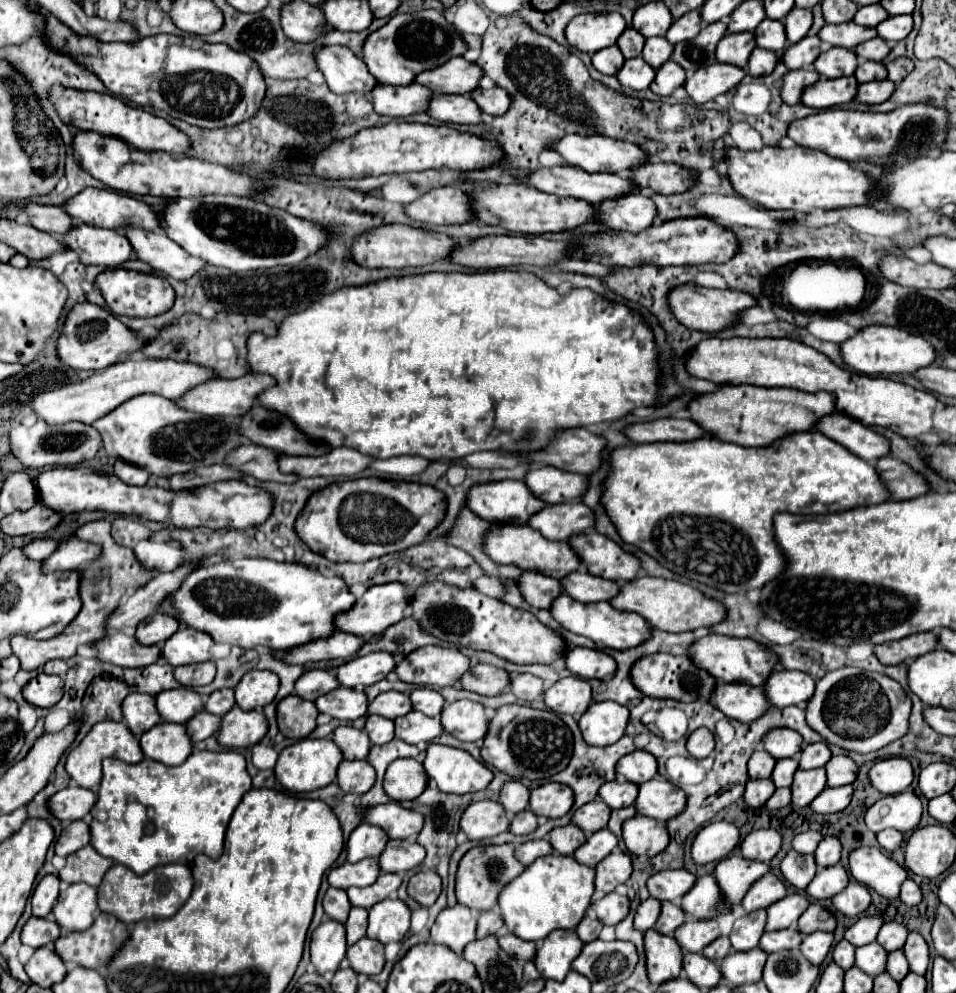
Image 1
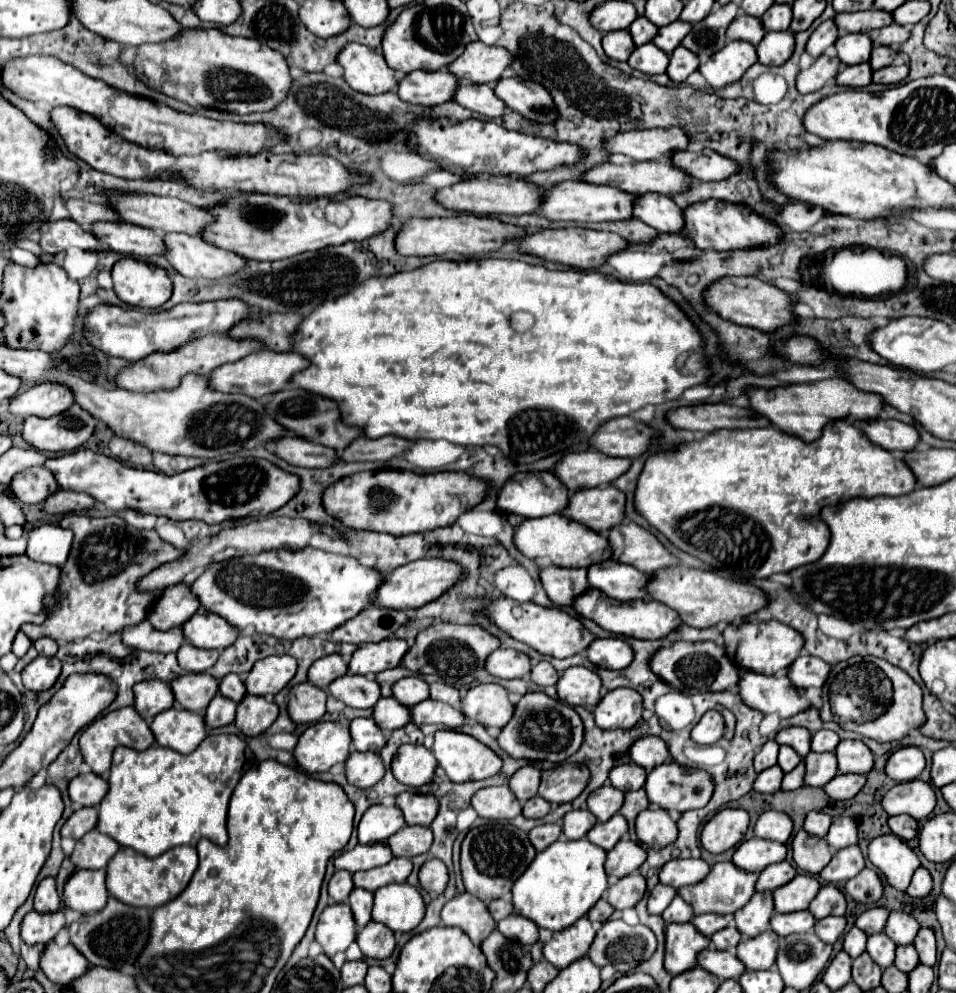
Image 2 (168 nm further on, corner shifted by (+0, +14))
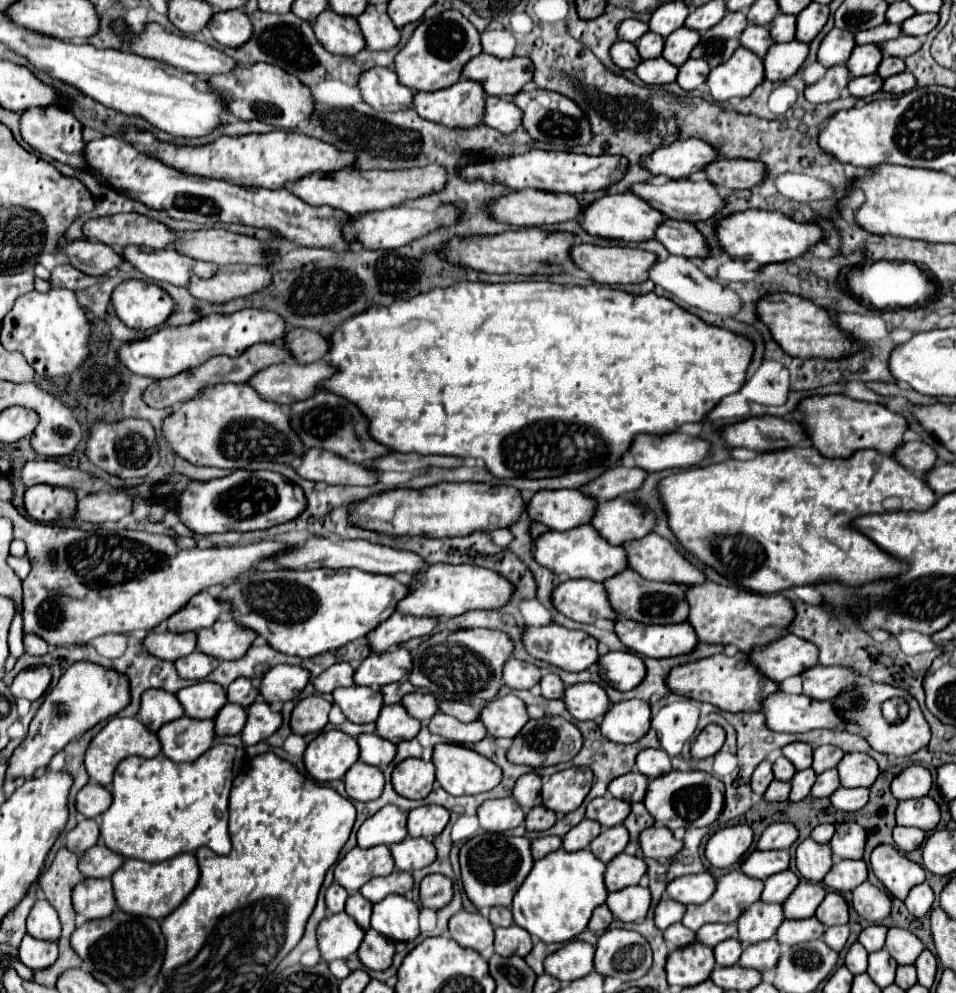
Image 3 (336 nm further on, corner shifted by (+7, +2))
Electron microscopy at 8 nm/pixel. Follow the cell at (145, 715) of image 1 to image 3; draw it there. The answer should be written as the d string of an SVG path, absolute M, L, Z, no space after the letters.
M153 688L141 696L141 706L139 706L137 716L139 716L141 724L145 724L149 730L157 732L157 728L161 728L163 724L181 718L183 708L175 694Z

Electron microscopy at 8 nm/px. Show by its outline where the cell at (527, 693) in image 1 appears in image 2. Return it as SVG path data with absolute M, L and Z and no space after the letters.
M540 662L532 668L530 672L532 676L532 682L536 682L538 686L550 686L550 684L556 684L560 674L554 670L554 666L550 662Z

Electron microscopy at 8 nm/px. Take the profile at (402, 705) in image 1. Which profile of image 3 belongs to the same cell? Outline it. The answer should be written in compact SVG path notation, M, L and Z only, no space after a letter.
M421 692L405 694L403 700L401 700L401 706L409 712L409 716L421 720L421 724L427 724L429 716L439 712L437 700L431 694L421 694Z

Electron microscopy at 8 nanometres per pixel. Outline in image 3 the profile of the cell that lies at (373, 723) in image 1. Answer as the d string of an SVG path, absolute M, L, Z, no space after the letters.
M393 704L393 706L383 706L381 716L377 718L377 736L399 744L405 740L411 740L417 736L417 732L421 730L421 722L411 718L405 708L401 708L401 704Z

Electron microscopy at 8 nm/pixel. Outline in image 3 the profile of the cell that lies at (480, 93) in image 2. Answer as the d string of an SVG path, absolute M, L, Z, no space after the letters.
M487 96L483 110L483 124L503 134L511 134L521 126L521 110L503 96Z

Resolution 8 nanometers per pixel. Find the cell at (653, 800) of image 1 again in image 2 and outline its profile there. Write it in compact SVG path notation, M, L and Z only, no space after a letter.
M668 762L668 764L660 764L656 766L646 780L644 786L648 800L652 804L658 804L664 810L678 810L678 812L686 812L686 810L694 810L694 808L704 808L708 804L708 800L714 794L714 778L712 774L708 774L706 770L696 770L696 768L682 768L676 762Z

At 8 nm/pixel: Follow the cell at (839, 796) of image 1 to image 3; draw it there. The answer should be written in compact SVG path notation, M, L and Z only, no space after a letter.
M837 788L837 792L831 794L831 804L837 810L843 812L855 812L861 810L869 800L869 788Z

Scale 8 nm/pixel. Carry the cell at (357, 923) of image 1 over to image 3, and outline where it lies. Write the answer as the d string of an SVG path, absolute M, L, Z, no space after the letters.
M355 894L347 900L345 904L345 912L357 920L357 924L361 924L361 930L369 930L369 916L371 916L371 902L365 900L361 894Z

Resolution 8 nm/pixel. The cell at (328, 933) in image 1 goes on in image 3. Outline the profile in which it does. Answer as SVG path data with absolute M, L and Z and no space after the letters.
M345 912L327 916L317 928L317 944L321 958L333 962L337 958L347 958L357 952L365 932L355 924Z

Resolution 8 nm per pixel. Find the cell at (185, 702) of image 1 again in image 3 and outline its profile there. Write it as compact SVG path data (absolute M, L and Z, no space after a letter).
M205 680L183 688L177 692L177 698L185 710L185 716L189 718L213 718L227 702L223 688L215 682Z

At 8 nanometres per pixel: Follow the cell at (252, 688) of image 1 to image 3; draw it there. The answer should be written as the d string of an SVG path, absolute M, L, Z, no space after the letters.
M273 666L259 684L259 694L271 702L293 700L309 682L309 672L299 666Z

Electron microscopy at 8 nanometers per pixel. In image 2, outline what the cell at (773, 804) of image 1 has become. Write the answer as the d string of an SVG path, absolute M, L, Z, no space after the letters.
M800 762L792 772L788 772L782 780L782 790L796 790L804 786L804 762Z

